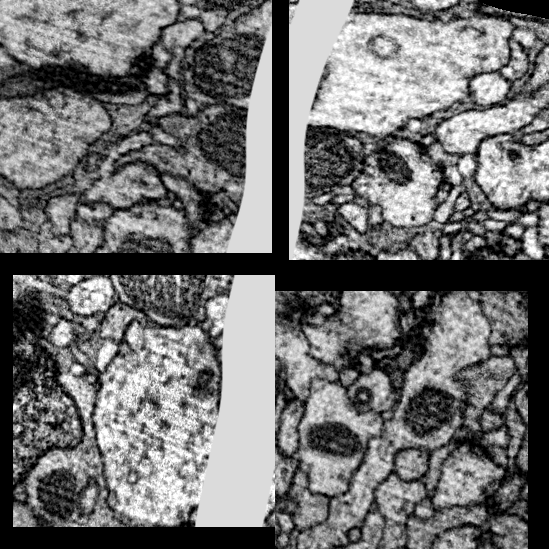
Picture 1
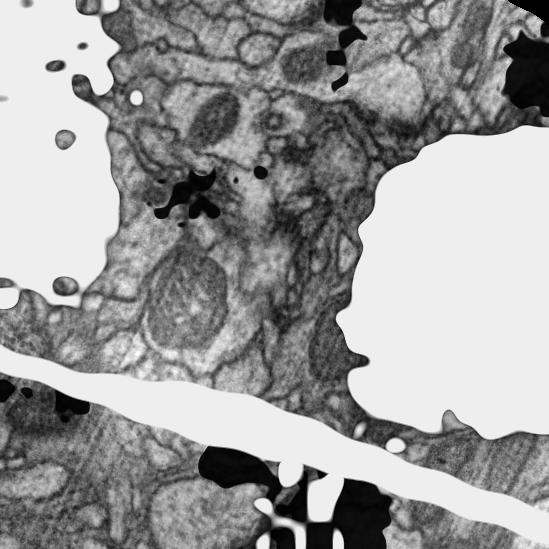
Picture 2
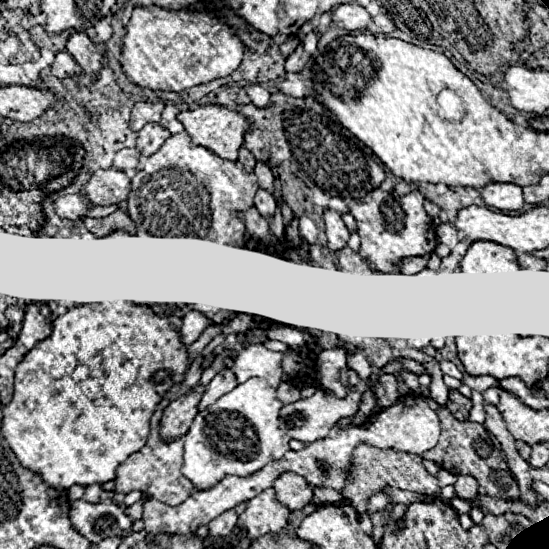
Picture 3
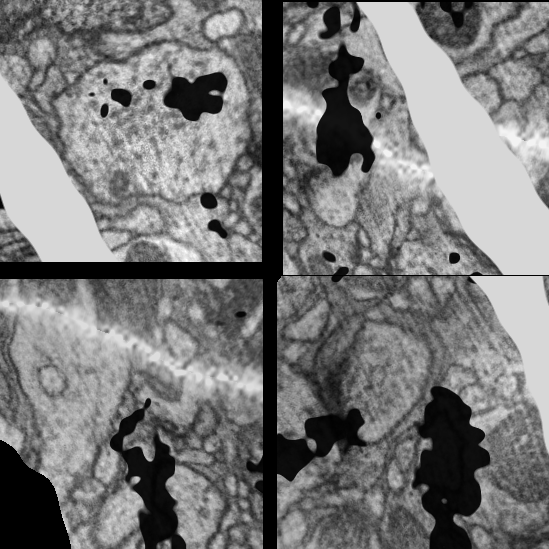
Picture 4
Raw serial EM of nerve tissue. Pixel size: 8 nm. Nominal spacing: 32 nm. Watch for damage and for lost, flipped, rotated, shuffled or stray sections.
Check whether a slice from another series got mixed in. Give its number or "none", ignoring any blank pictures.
none

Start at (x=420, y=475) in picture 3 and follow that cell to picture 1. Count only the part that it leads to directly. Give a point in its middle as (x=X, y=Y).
(x=482, y=383)

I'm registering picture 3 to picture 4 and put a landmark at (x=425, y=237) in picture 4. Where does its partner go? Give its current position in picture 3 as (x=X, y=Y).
(x=396, y=522)

